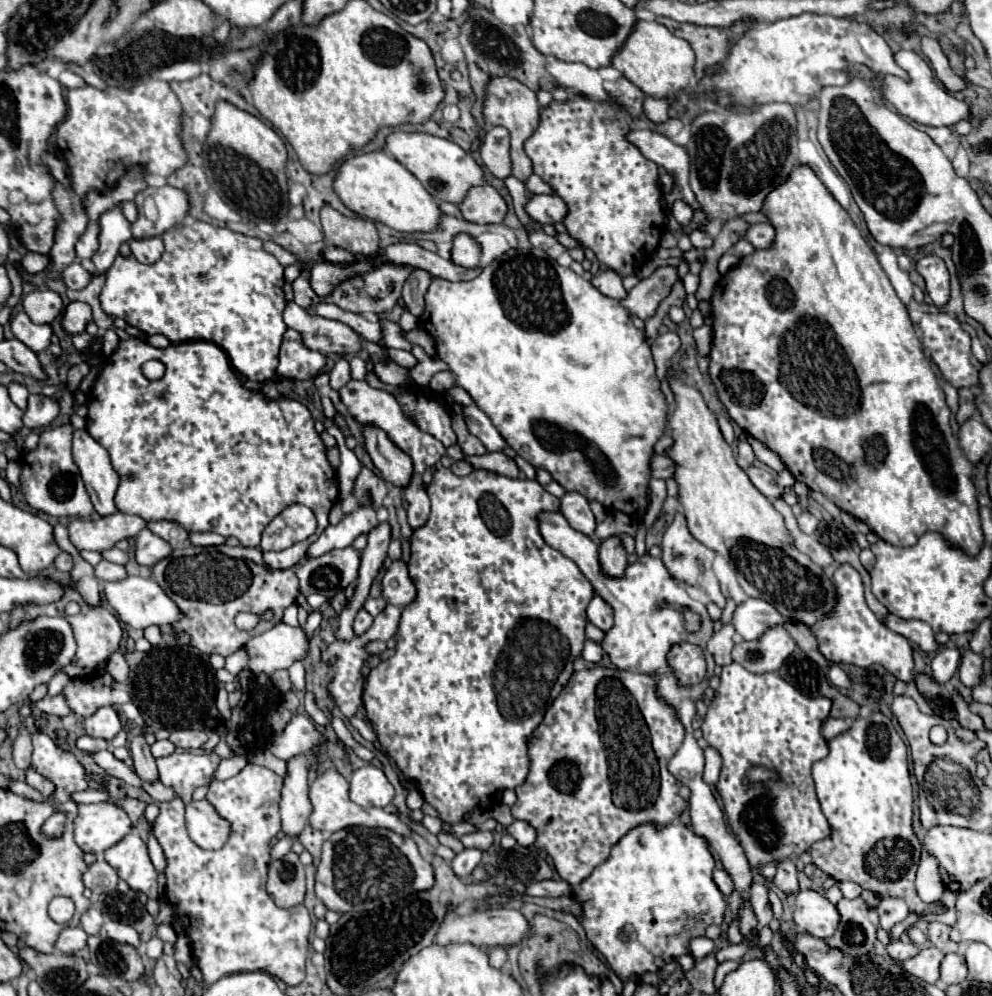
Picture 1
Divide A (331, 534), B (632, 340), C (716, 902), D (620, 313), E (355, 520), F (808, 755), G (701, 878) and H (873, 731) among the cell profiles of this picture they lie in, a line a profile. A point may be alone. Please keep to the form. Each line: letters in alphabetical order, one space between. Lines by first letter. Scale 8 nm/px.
A E
B D
C G
F
H

